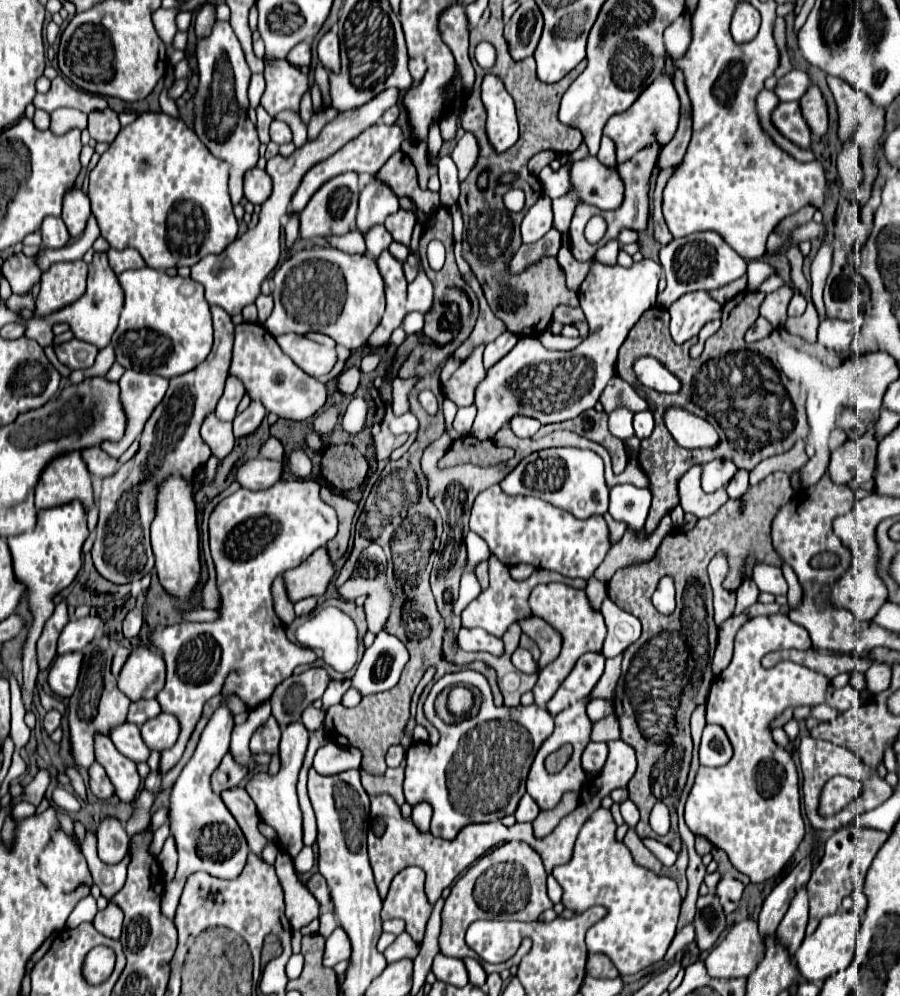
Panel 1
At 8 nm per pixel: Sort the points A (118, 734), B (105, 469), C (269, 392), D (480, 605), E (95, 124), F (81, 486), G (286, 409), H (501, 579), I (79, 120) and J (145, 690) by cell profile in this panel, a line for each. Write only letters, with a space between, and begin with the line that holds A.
A
B
C G
D H
E
F
I
J

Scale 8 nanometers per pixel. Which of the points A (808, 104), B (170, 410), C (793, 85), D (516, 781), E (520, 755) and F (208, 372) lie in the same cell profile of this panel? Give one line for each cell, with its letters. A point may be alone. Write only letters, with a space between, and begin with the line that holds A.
A
B F
C
D E

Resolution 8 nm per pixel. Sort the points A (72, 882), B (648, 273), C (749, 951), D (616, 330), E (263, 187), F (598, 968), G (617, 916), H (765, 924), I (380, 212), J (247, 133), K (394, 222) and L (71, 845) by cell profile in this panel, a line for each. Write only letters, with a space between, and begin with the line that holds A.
A L
B D
C
E
F
G
H
I
J
K

